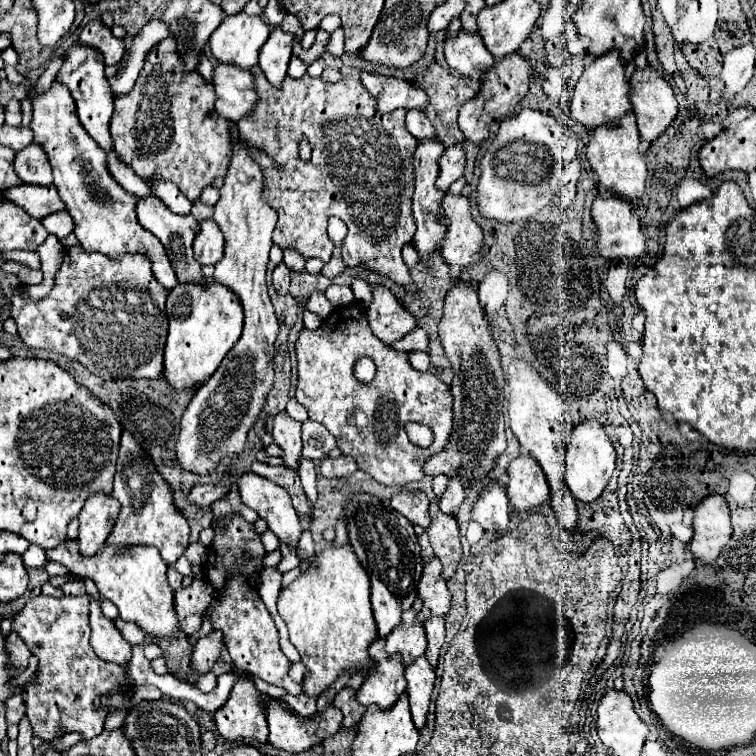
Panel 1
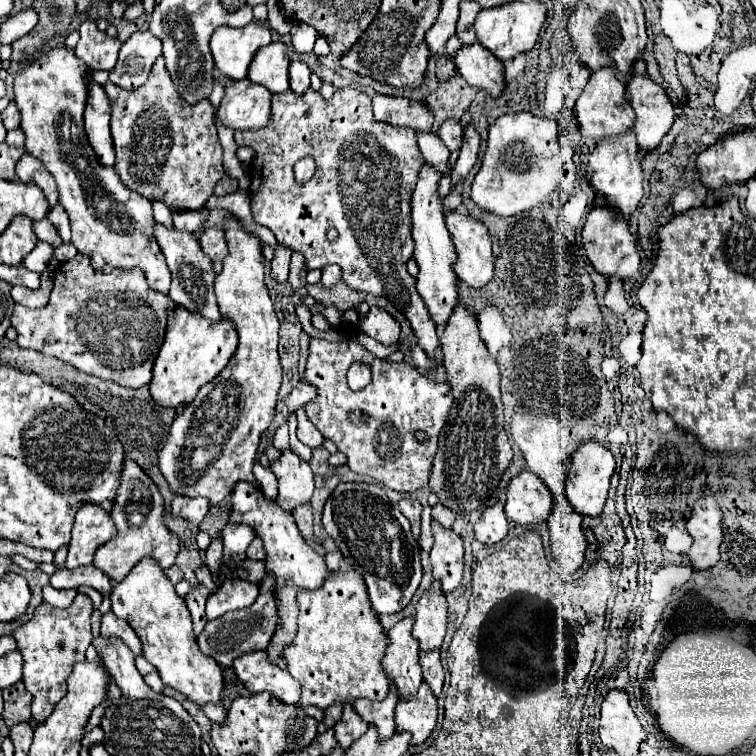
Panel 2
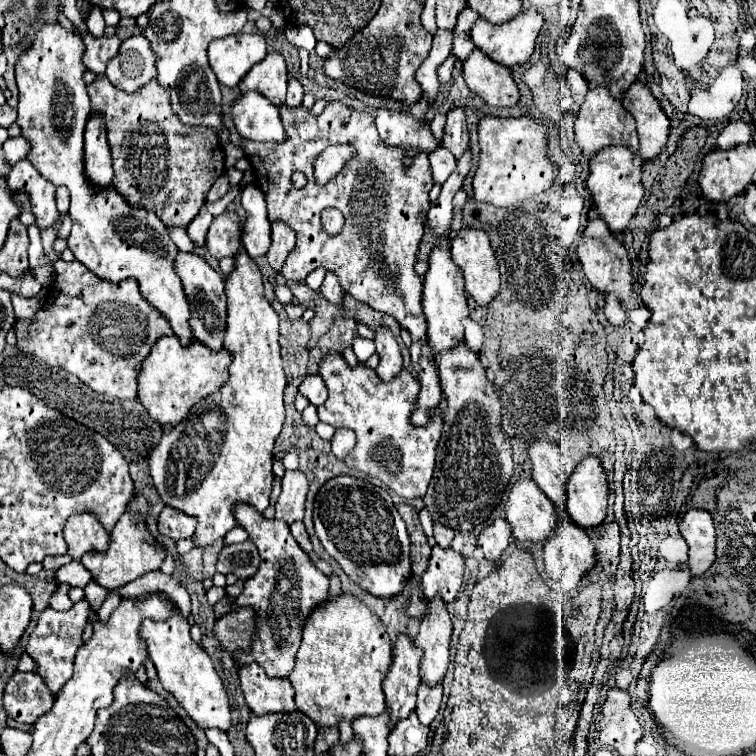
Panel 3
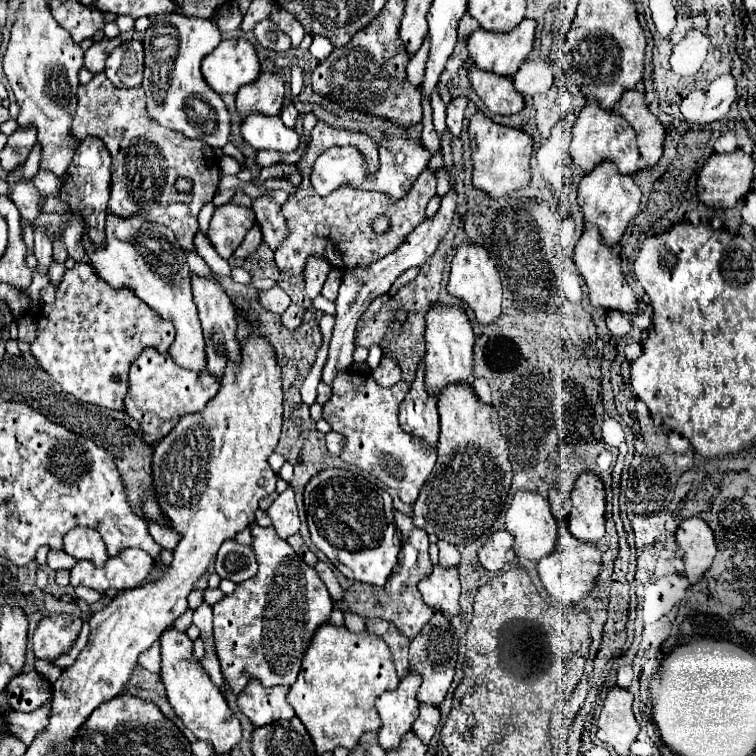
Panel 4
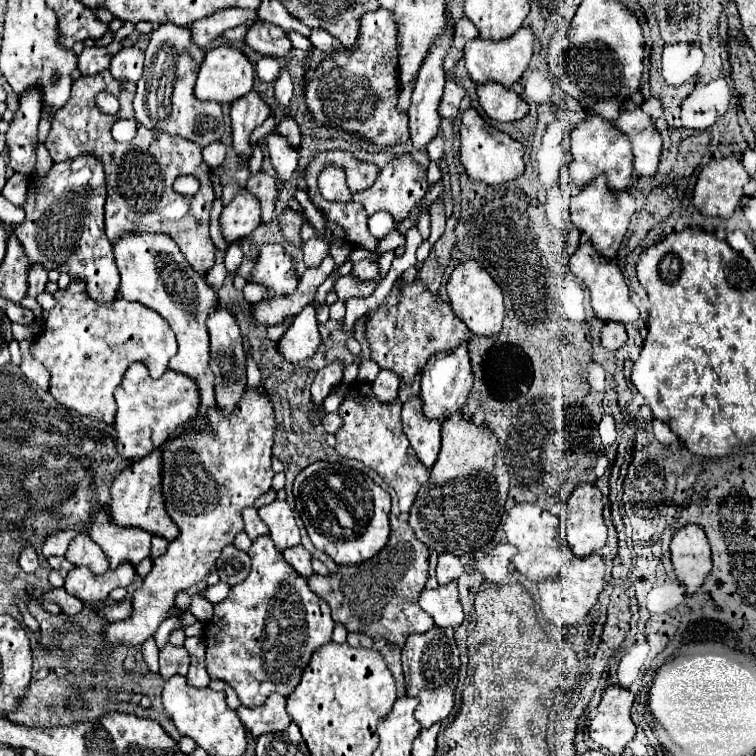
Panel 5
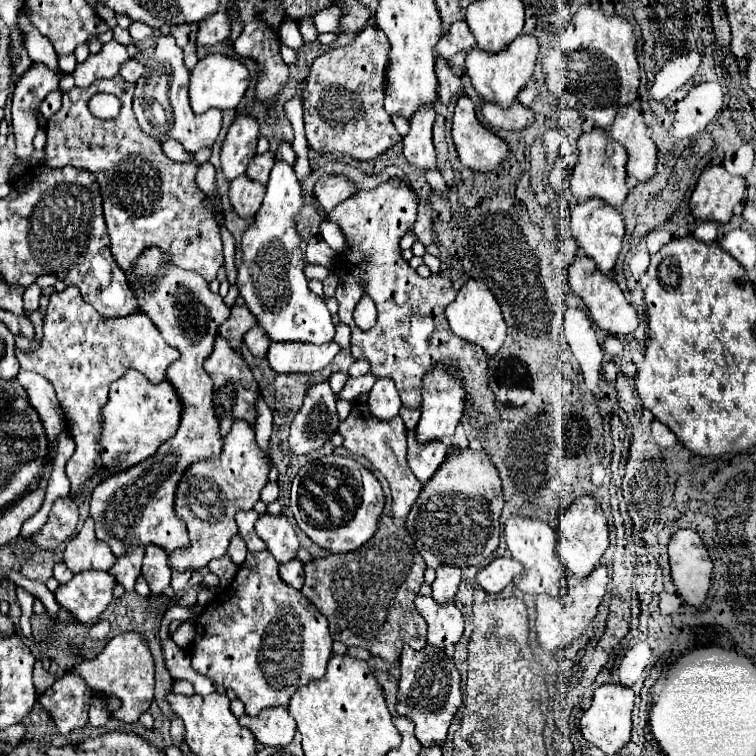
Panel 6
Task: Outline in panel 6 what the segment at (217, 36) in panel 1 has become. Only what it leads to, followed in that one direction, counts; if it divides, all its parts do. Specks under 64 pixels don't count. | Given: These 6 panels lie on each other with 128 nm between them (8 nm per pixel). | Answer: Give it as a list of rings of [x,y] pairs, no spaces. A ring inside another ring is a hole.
[[[208,54],[202,58],[190,74],[190,108],[196,114],[204,114],[210,108],[230,110],[236,108],[250,84],[248,70],[238,60],[224,54]]]

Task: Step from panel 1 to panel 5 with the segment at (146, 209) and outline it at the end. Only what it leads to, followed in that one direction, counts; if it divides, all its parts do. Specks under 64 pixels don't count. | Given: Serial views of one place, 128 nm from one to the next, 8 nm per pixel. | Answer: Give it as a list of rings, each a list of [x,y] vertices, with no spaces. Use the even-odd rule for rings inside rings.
[[[214,308],[206,324],[210,330],[210,368],[216,376],[216,402],[224,416],[228,416],[228,412],[242,400],[246,392],[246,356],[242,348],[242,338],[236,320],[226,308]]]

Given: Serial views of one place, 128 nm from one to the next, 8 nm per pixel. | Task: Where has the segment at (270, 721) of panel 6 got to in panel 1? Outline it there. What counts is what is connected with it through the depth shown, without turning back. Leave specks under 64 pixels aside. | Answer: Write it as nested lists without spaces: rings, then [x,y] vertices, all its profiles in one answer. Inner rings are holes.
[[[230,516],[224,530],[216,528],[214,524],[212,528],[216,536],[210,546],[208,562],[204,564],[204,576],[214,586],[216,596],[206,610],[206,616],[212,620],[214,630],[224,632],[226,648],[238,672],[262,678],[268,684],[276,684],[288,694],[300,694],[300,684],[288,676],[290,660],[280,650],[274,620],[258,596],[256,582],[262,572],[262,558],[266,554],[260,534],[256,534],[252,524],[240,516]]]

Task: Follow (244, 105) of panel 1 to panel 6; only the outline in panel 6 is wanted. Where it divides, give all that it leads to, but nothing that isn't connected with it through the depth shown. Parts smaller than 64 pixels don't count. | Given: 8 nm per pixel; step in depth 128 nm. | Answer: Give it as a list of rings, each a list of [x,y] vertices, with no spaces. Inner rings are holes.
[[[276,162],[270,172],[264,202],[242,236],[242,266],[238,268],[236,286],[256,324],[272,342],[326,344],[334,340],[336,328],[324,298],[312,294],[306,284],[300,234],[296,230],[296,216],[302,206],[302,186],[294,176],[294,168]]]

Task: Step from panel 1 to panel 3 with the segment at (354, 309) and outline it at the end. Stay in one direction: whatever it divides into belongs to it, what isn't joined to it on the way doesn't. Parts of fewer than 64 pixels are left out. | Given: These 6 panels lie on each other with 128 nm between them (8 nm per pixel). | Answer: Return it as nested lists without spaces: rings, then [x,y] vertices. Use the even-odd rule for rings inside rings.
[[[328,354],[320,364],[320,376],[330,392],[328,400],[318,406],[320,422],[334,428],[348,428],[356,434],[356,446],[344,460],[346,466],[382,480],[402,498],[422,498],[434,474],[444,402],[440,402],[432,422],[418,428],[408,424],[408,412],[416,404],[420,384],[408,370],[402,370],[392,382],[382,382],[374,370],[364,366],[350,368],[344,356]]]

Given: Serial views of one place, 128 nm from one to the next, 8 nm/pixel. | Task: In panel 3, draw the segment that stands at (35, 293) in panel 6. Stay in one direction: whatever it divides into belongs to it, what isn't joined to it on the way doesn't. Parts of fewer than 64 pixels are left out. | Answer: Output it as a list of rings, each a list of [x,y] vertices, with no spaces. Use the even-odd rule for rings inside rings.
[[[22,160],[16,170],[10,172],[6,178],[6,184],[10,190],[24,190],[30,196],[32,212],[36,216],[36,226],[40,230],[52,228],[52,224],[58,220],[58,210],[54,202],[54,184],[44,180],[28,160]],[[16,174],[22,174],[20,178]]]

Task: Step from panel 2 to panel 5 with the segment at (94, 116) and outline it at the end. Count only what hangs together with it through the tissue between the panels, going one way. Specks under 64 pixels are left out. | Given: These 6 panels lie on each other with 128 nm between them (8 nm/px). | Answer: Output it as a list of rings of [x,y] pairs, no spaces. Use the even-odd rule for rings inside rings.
[[[78,156],[64,164],[52,164],[46,176],[28,176],[28,196],[24,202],[26,220],[22,224],[4,224],[6,232],[16,234],[30,264],[42,264],[46,270],[64,272],[84,280],[88,296],[98,304],[116,300],[120,274],[114,262],[112,244],[104,234],[106,178],[100,160]]]

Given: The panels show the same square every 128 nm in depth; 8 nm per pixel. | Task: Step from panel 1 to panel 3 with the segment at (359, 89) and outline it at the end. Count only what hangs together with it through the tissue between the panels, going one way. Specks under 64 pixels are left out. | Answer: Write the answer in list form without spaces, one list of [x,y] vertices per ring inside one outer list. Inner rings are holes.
[[[338,102],[326,104],[326,108],[320,116],[312,116],[310,110],[306,110],[302,106],[298,106],[298,108],[280,106],[280,116],[282,116],[282,124],[286,128],[284,142],[268,144],[268,142],[244,140],[244,150],[246,150],[246,156],[252,164],[252,168],[254,168],[256,182],[266,196],[268,220],[270,222],[284,220],[296,232],[296,246],[288,254],[286,262],[282,264],[280,274],[290,282],[302,282],[312,270],[324,266],[326,270],[334,272],[340,278],[340,284],[348,294],[352,294],[356,300],[360,300],[368,306],[372,306],[374,310],[380,310],[380,312],[394,316],[400,322],[400,326],[404,326],[410,332],[410,336],[412,336],[412,346],[410,346],[412,368],[416,370],[418,380],[420,380],[420,392],[416,398],[416,408],[410,414],[410,422],[414,426],[424,426],[432,420],[432,412],[438,408],[438,404],[442,400],[438,368],[432,362],[432,350],[426,344],[426,318],[422,312],[422,278],[414,272],[418,244],[420,244],[422,234],[424,234],[424,222],[426,222],[424,218],[426,218],[426,212],[430,208],[428,192],[434,186],[428,156],[426,154],[416,156],[414,164],[408,170],[404,170],[400,148],[388,148],[380,140],[380,136],[376,132],[374,118],[370,114],[350,110]],[[332,144],[352,144],[358,150],[358,154],[326,186],[316,186],[316,180],[312,174],[314,160],[326,146],[332,146]],[[294,172],[306,174],[308,182],[302,190],[296,190],[292,186]],[[324,208],[338,208],[344,214],[344,228],[340,234],[332,236],[324,230],[324,226],[320,222],[320,214]]]

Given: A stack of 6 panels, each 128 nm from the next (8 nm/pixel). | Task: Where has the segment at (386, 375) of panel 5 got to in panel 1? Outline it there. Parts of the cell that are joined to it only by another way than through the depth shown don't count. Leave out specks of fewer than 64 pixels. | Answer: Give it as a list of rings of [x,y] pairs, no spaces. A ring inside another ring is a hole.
[[[372,286],[372,292],[374,300],[366,310],[368,324],[372,326],[376,338],[380,338],[384,344],[392,344],[408,334],[416,326],[416,320],[406,308],[400,306],[390,290],[382,286]]]

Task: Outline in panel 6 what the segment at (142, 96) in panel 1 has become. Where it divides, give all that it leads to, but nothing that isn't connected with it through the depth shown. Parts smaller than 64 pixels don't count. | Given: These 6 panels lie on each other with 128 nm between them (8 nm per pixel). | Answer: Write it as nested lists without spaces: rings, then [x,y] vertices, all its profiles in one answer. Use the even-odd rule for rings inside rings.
[[[122,76],[96,80],[90,88],[72,88],[62,94],[60,110],[46,124],[46,160],[48,168],[76,166],[90,170],[100,186],[104,216],[110,234],[110,250],[116,264],[126,274],[132,288],[146,288],[148,278],[136,274],[136,260],[146,248],[160,248],[164,260],[172,266],[198,272],[206,282],[216,280],[224,264],[220,228],[206,204],[206,194],[196,186],[196,162],[180,164],[164,156],[160,142],[144,136],[132,112],[134,86]],[[94,94],[114,94],[120,102],[120,114],[114,120],[100,120],[88,110]]]

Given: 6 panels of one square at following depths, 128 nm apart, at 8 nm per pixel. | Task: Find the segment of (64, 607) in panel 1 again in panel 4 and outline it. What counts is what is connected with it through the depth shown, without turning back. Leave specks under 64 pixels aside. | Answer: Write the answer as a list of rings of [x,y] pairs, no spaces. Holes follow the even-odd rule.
[[[74,616],[42,618],[32,638],[32,648],[36,658],[54,660],[62,652],[70,650],[74,640],[80,634],[80,628],[82,628],[82,622],[80,618],[74,618]]]

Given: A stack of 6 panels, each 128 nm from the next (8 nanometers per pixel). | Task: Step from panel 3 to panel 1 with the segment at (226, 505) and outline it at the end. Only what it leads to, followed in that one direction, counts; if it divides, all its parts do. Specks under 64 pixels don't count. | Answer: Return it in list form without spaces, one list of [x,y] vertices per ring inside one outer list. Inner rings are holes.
[[[238,140],[232,150],[232,160],[224,186],[220,188],[220,202],[214,206],[214,222],[224,234],[226,252],[214,266],[214,282],[232,290],[244,310],[244,330],[236,348],[228,352],[224,364],[196,390],[192,402],[182,414],[180,434],[174,444],[176,462],[186,472],[208,476],[220,472],[224,464],[238,460],[250,428],[264,410],[266,396],[274,384],[274,340],[278,336],[278,320],[266,290],[266,264],[272,248],[272,232],[278,214],[262,200],[262,168],[250,158],[250,146]]]

